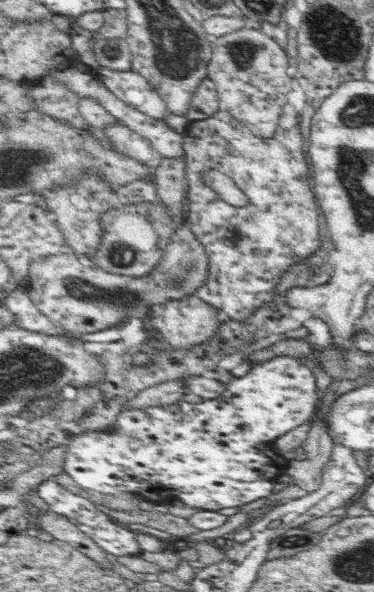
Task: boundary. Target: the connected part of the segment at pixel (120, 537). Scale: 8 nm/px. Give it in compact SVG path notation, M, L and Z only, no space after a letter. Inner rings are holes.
M45 481L45 483L39 484L37 487L39 491L39 497L42 497L49 505L50 509L59 515L64 515L73 525L77 525L83 533L87 533L90 538L106 553L116 555L117 557L127 557L127 560L131 557L138 557L141 553L141 547L135 538L136 531L127 531L123 527L119 527L119 523L111 521L109 515L103 515L101 511L97 511L97 507L93 503L89 503L87 499L83 497L77 497L73 495L71 491L63 489L59 483L55 481Z

